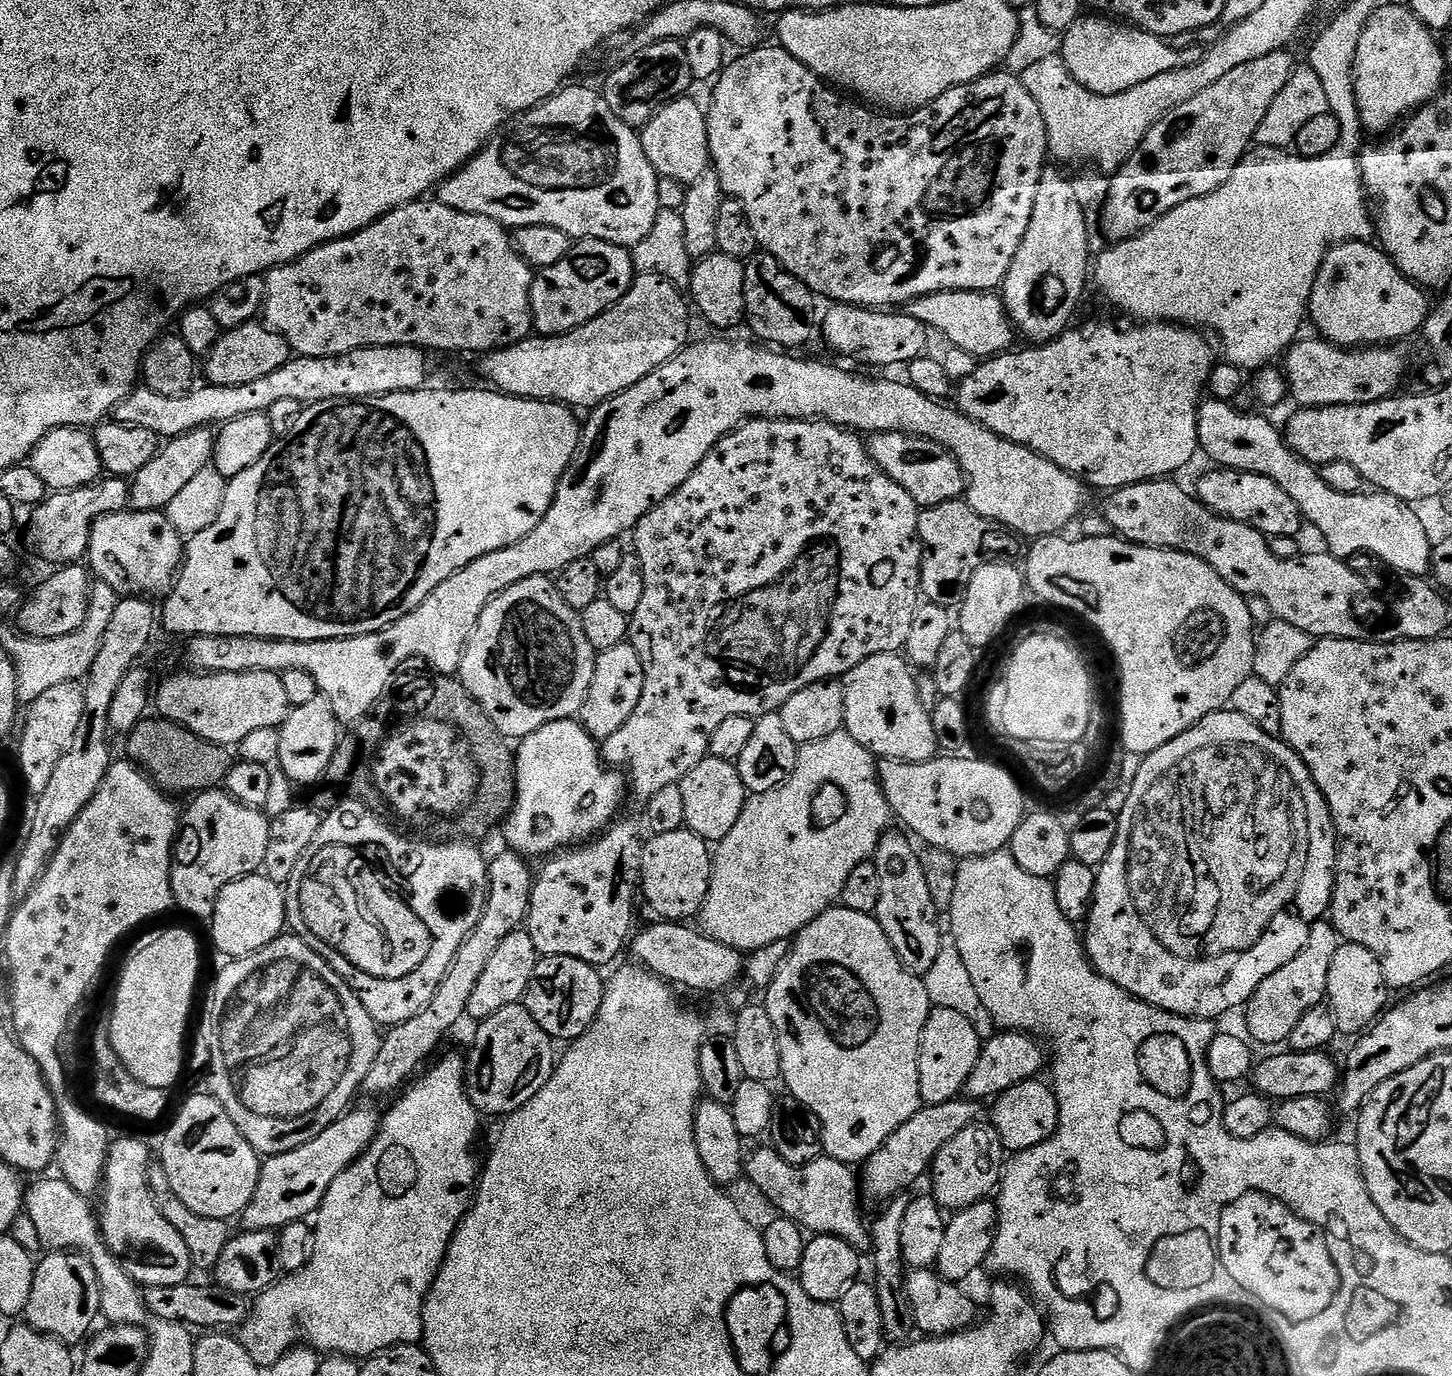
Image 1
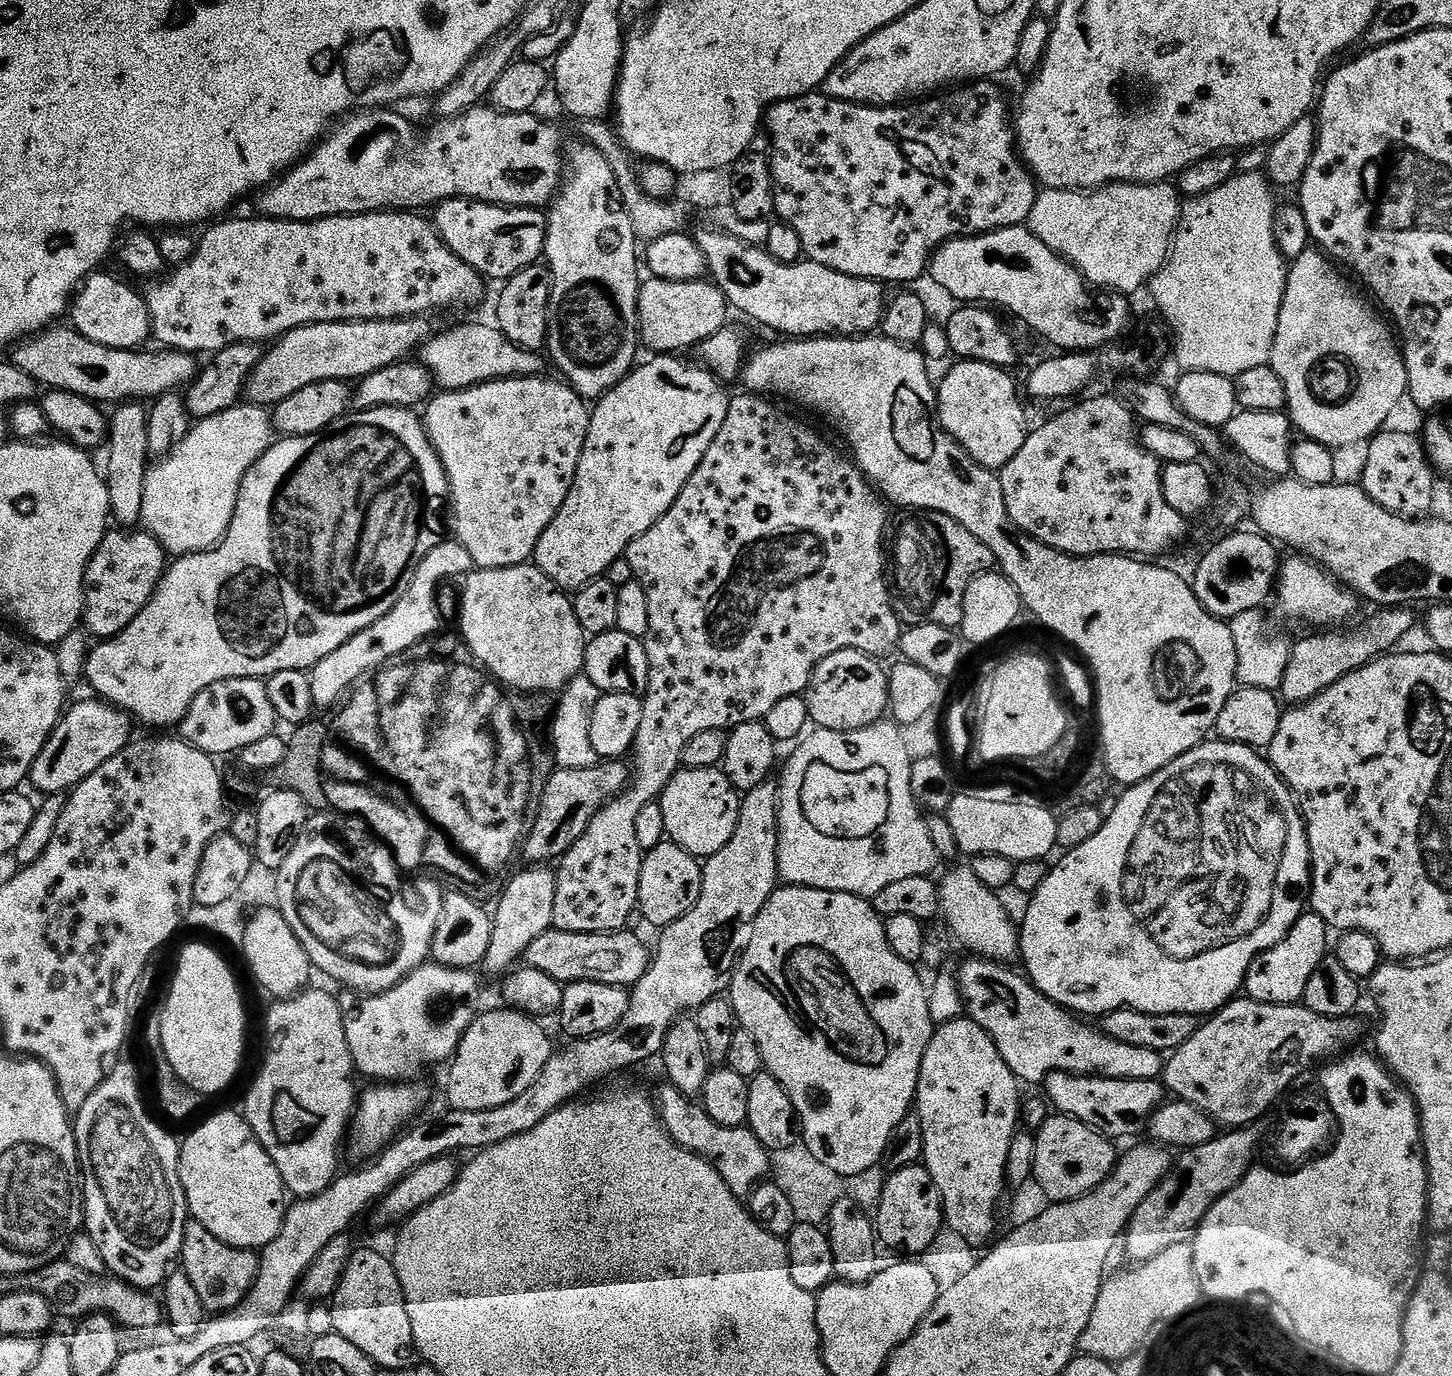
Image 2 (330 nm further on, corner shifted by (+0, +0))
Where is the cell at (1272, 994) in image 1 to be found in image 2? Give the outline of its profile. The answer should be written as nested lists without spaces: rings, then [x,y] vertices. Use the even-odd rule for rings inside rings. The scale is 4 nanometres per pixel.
[[[1305,911],[1304,915],[1298,918],[1298,922],[1294,922],[1294,926],[1288,931],[1286,938],[1282,942],[1278,942],[1278,946],[1266,950],[1254,958],[1254,962],[1244,979],[1243,991],[1246,993],[1247,999],[1267,1004],[1301,1003],[1306,994],[1306,986],[1310,986],[1310,978],[1314,978],[1314,974],[1320,971],[1329,955],[1330,940],[1328,944],[1328,935],[1330,935],[1330,929],[1325,920],[1317,912]]]

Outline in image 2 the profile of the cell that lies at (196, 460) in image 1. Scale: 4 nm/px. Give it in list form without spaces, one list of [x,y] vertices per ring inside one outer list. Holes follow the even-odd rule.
[[[424,318],[406,320],[339,320],[329,324],[304,324],[285,336],[279,337],[271,345],[272,348],[263,353],[252,377],[248,380],[246,396],[253,404],[275,406],[290,398],[290,394],[298,394],[298,390],[306,390],[306,386],[314,386],[327,380],[359,382],[365,376],[374,374],[391,364],[407,361],[408,356],[417,351],[433,335],[434,328]]]

